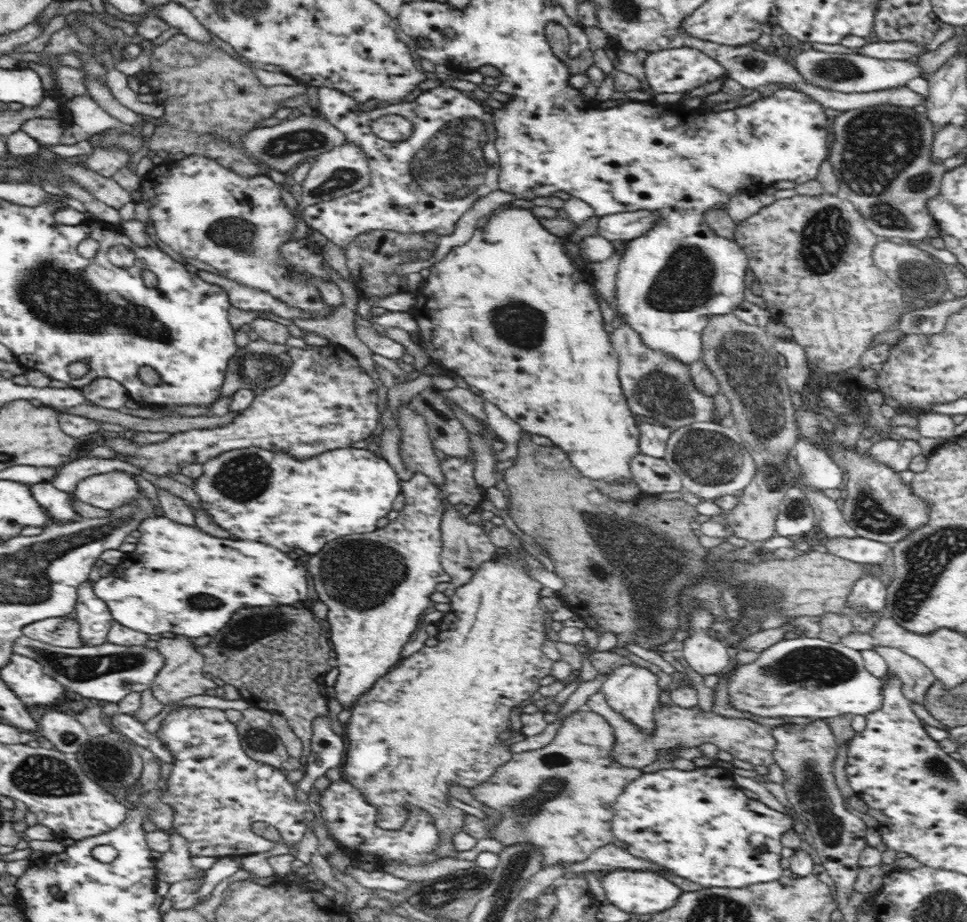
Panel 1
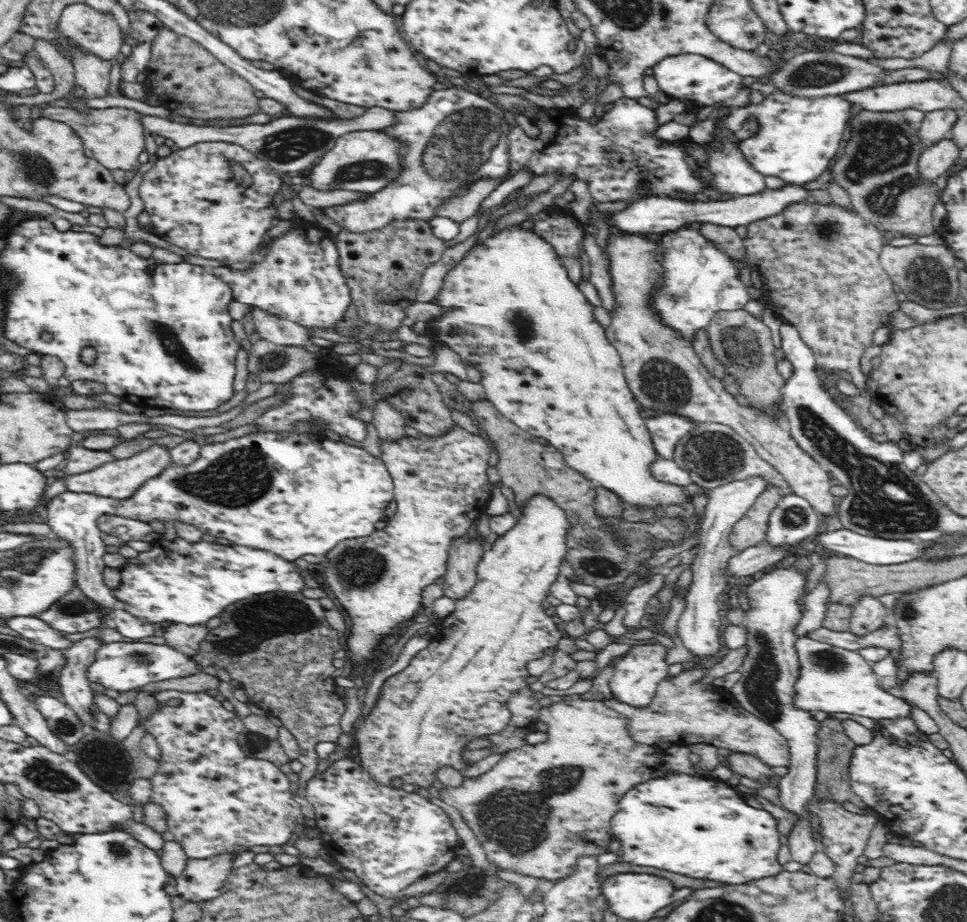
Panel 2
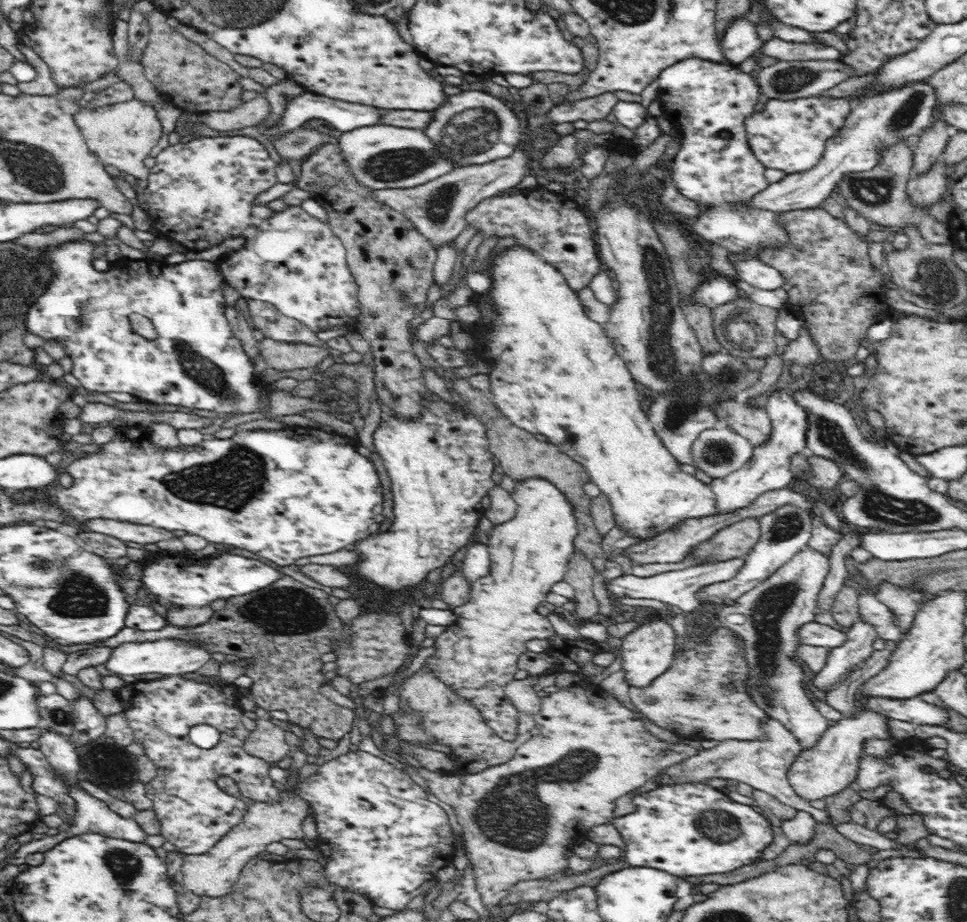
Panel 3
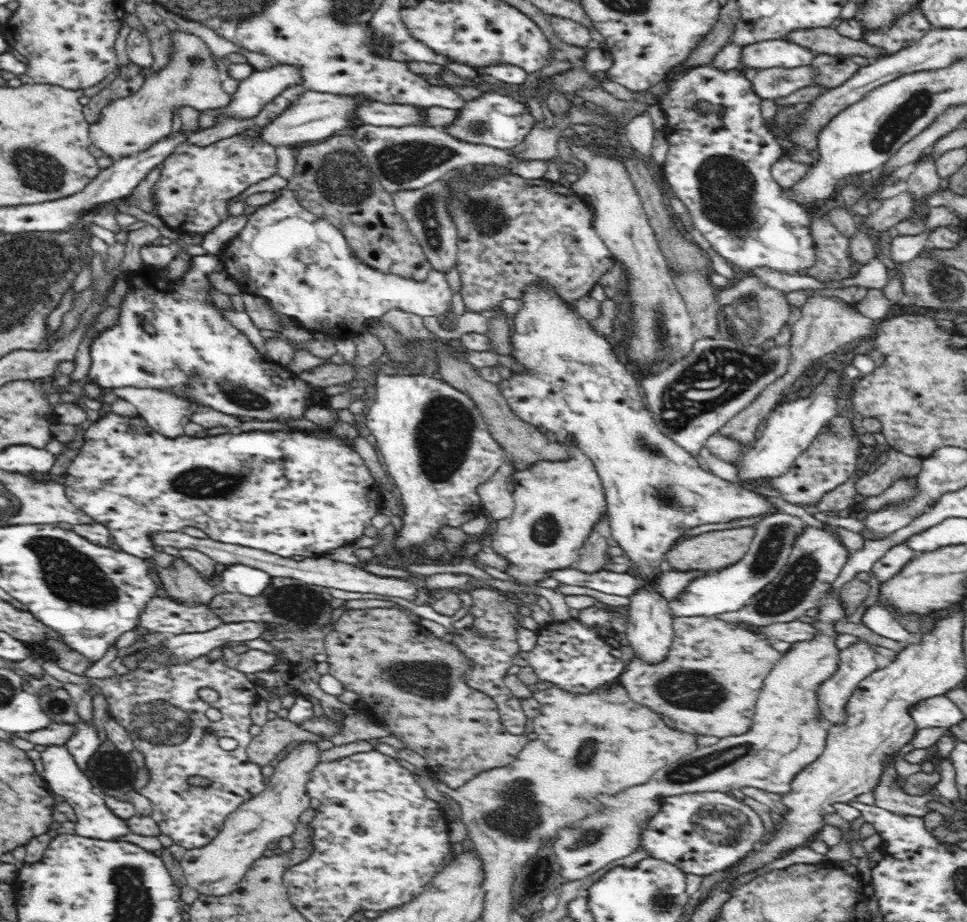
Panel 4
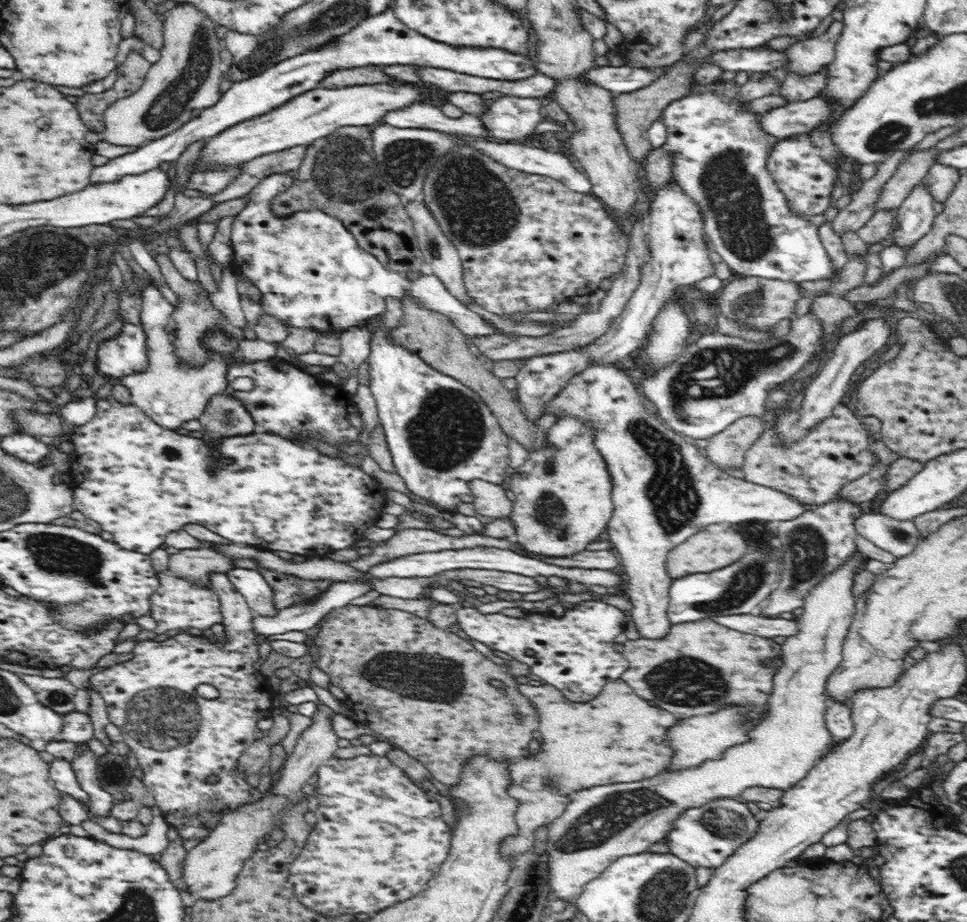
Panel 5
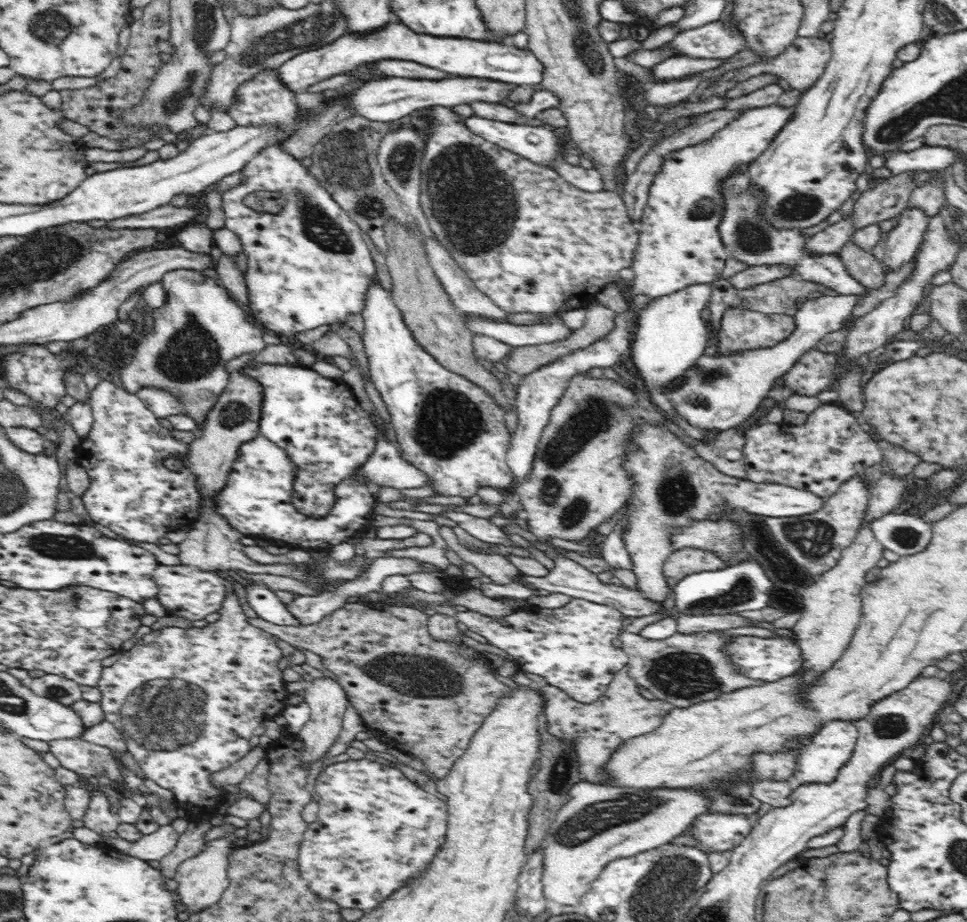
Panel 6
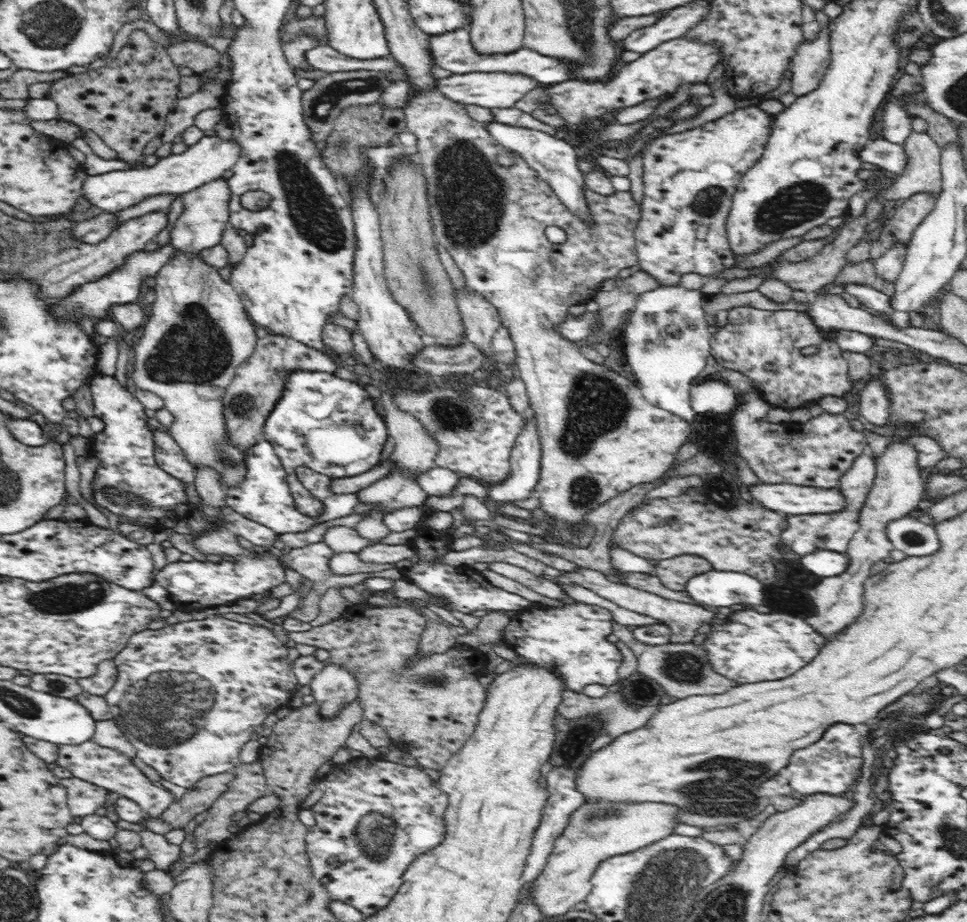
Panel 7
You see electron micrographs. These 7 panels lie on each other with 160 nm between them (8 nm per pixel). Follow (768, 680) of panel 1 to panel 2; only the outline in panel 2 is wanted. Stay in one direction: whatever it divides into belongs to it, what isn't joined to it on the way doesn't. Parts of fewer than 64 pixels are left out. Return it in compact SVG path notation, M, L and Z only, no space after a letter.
M807 637L799 638L796 649L801 665L800 676L794 684L796 695L793 704L796 707L810 712L822 710L828 714L846 712L876 720L910 716L912 706L903 698L880 688L872 663L864 660L858 651L835 648Z

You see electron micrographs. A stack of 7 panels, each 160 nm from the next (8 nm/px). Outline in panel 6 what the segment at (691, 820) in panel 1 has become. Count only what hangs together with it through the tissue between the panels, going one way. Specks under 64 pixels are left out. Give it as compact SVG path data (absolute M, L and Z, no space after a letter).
M707 811L693 820L686 832L699 841L698 849L706 855L721 851L726 854L736 848L750 834L754 823L744 814Z

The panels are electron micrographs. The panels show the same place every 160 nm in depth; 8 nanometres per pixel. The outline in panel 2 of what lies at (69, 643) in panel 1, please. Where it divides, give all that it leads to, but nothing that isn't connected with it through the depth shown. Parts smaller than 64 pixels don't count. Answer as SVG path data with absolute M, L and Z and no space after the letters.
M15 616L7 618L5 626L18 632L22 637L60 651L73 644L66 639L66 633L54 631L50 625L35 616Z

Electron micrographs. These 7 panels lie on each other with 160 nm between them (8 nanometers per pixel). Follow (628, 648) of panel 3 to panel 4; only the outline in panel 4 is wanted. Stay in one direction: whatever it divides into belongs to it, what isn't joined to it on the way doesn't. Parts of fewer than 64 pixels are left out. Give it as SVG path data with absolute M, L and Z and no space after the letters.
M650 587L638 589L628 597L628 600L630 603L626 607L628 626L625 632L626 639L634 649L638 660L642 660L645 664L660 664L668 656L676 631L676 618L670 612L669 602Z

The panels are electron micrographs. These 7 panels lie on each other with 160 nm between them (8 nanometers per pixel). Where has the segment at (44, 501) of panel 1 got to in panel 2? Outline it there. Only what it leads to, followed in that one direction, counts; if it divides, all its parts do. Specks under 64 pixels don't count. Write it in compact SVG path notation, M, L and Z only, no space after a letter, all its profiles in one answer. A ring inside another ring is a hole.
M256 432L256 434L248 434L248 436L240 436L240 438L230 438L225 442L214 442L205 444L202 446L200 456L187 465L178 465L178 463L172 462L168 465L158 476L149 478L145 483L141 484L130 498L127 499L112 499L106 497L100 497L92 493L77 493L64 491L62 494L58 494L56 498L47 501L47 512L48 512L48 522L47 524L52 529L53 536L58 539L65 540L67 544L73 550L73 559L75 560L76 576L75 584L80 587L80 591L84 591L84 596L92 599L94 603L100 605L100 611L102 611L102 628L110 628L112 624L111 612L115 610L124 608L124 603L118 601L110 589L106 586L102 579L102 570L106 566L103 561L104 553L108 550L105 548L102 538L100 537L99 525L97 520L102 515L114 514L116 516L121 516L122 518L130 518L134 520L140 520L140 522L148 523L152 520L159 520L160 522L184 522L186 524L191 524L195 526L202 533L212 534L212 536L220 536L220 538L226 538L230 540L232 544L240 544L240 546L246 546L250 548L264 548L268 552L274 552L276 556L292 562L292 560L298 560L306 554L328 554L338 542L342 540L348 540L348 538L362 538L362 536L368 536L374 532L374 524L378 520L384 518L384 510L388 506L388 502L392 502L394 496L394 485L392 477L384 464L384 461L380 457L374 457L370 455L362 447L352 446L350 444L344 443L344 441L334 441L326 438L318 439L318 442L310 440L310 436L304 436L303 434L290 434L290 432ZM87 637L63 650L68 664L58 674L64 703L91 730L96 728L96 721L88 710L93 706L95 698L87 669L96 661L97 651L101 645L100 639Z

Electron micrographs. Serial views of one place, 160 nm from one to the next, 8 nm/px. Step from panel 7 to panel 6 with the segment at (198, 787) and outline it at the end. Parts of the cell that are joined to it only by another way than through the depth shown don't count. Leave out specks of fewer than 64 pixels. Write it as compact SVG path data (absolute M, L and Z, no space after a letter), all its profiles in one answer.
M260 745L248 751L240 760L237 760L235 764L212 775L211 784L226 793L226 791L223 790L224 786L228 786L228 784L238 785L249 775L254 775L259 762L265 760L265 754L265 747L261 747Z

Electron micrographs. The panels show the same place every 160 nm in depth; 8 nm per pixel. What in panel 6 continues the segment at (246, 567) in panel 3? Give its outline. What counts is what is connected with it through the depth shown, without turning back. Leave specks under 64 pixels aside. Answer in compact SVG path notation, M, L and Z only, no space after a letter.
M254 582L250 583L245 591L249 605L260 618L278 626L296 627L300 625L300 621L292 616L274 591Z

